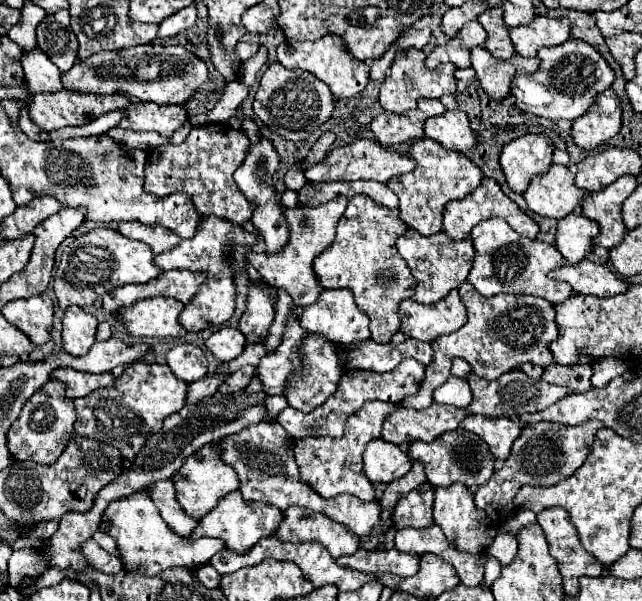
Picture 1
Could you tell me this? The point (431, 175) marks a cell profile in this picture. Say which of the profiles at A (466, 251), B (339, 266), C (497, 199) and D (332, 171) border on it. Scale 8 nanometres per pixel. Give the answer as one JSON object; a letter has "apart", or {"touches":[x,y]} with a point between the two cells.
{"A":{"touches":[424,235]},"B":{"touches":[402,219]},"C":{"touches":[456,199]},"D":{"touches":[408,171]}}

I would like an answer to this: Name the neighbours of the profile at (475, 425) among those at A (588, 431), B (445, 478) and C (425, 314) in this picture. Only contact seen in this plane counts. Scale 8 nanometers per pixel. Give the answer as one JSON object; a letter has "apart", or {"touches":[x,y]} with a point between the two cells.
{"A":{"touches":[511,446]},"B":{"touches":[483,441]},"C":"apart"}

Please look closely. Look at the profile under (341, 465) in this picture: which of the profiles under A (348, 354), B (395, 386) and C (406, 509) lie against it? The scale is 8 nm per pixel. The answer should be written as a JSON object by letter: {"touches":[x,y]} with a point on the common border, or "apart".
{"A":"apart","B":{"touches":[348,419]},"C":"apart"}

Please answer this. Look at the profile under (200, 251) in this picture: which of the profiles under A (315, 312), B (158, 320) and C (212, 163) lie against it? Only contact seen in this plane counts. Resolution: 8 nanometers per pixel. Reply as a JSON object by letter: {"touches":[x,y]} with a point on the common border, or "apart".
{"A":"apart","B":{"touches":[181,323]},"C":{"touches":[222,218]}}

